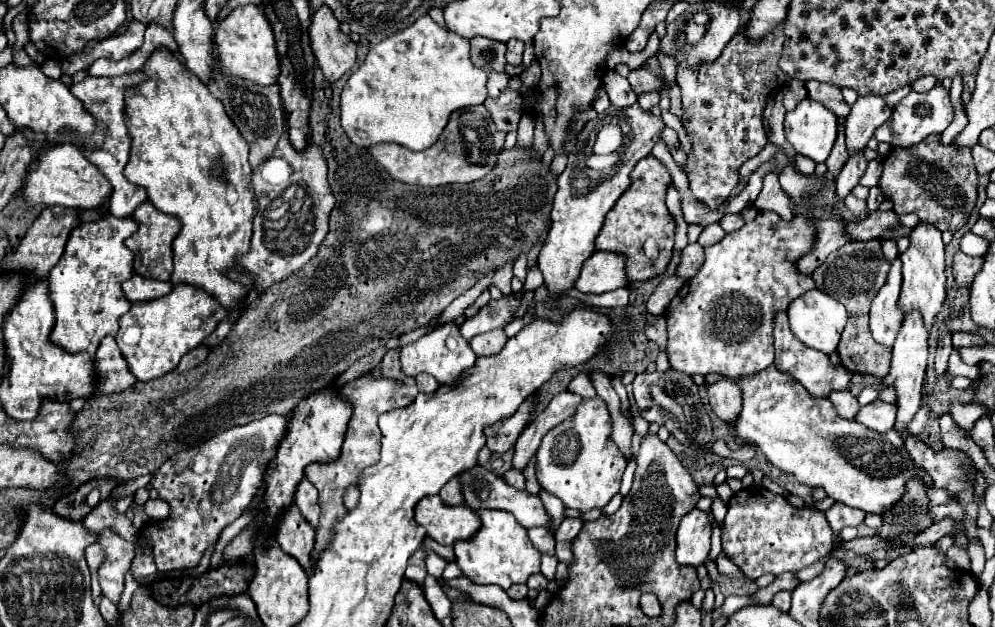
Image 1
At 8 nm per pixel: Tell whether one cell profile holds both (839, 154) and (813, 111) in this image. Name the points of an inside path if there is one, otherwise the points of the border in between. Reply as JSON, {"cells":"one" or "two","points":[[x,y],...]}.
{"cells":"two","points":[[825,163],[828,160],[830,153],[832,152],[836,139],[838,138],[839,125]]}

